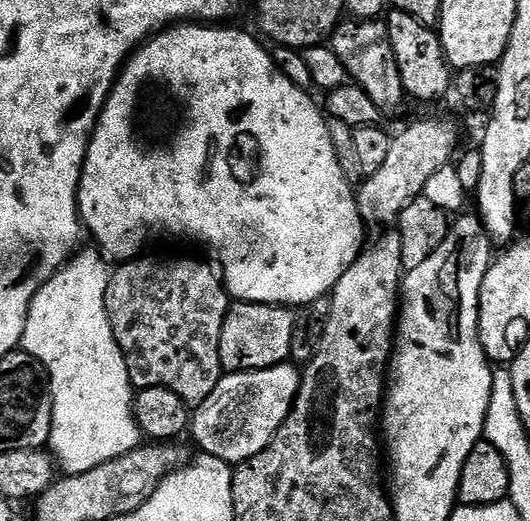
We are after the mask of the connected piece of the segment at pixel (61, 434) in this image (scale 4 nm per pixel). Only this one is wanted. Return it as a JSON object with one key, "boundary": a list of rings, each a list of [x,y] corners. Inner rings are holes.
{"boundary":[[[97,249],[84,250],[75,253],[61,270],[39,285],[28,308],[28,320],[24,324],[20,343],[21,349],[37,360],[48,379],[54,413],[48,446],[57,465],[61,469],[63,466],[66,474],[88,472],[108,460],[138,449],[144,442],[142,429],[134,419],[135,391],[131,387],[126,361],[116,344],[106,311],[106,289],[111,271],[107,259]]]}

